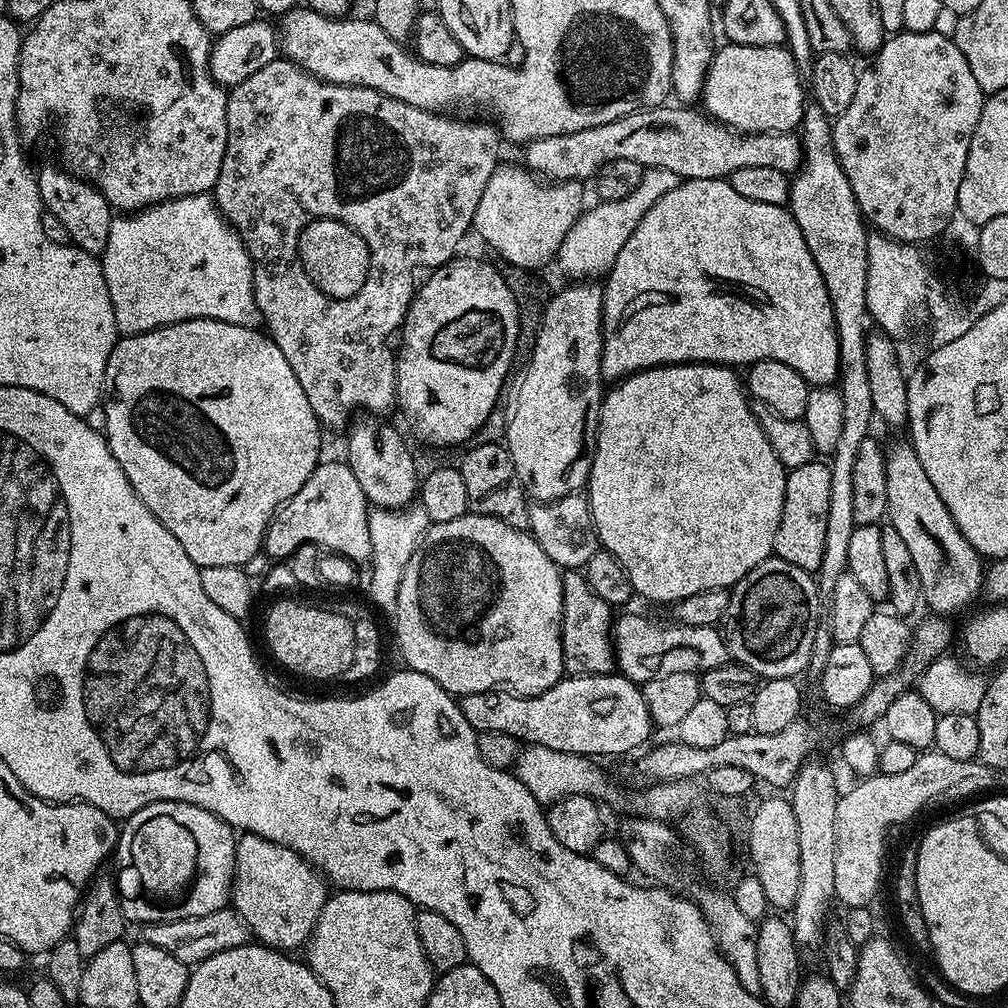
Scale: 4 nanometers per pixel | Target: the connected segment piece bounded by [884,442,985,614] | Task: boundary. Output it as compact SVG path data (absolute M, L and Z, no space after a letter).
M911 443L896 444L891 449L887 449L884 461L886 462L886 498L888 499L887 519L890 526L894 530L898 530L898 535L906 542L911 556L914 558L914 567L918 569L918 578L922 578L922 600L925 605L932 607L931 611L936 614L948 614L944 612L960 612L967 604L972 604L976 600L976 595L981 595L984 587L984 569L982 557L974 550L974 546L970 546L970 542L966 542L966 538L962 534L962 530L958 530L958 526L954 522L954 518L950 518L950 510L946 510L946 502L942 502L942 498L938 498L938 490L934 490L934 482L930 482L930 478L926 478L926 470L922 470L922 462L918 462L918 454L912 449Z

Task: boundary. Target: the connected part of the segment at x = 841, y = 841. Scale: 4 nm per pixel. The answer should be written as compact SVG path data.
M935 750L919 753L914 766L902 774L865 775L853 789L836 801L834 834L835 899L844 903L845 909L867 908L880 888L880 875L884 872L884 835L888 828L916 816L931 800L936 800L951 784L960 780L960 771L966 768L965 761L946 758Z

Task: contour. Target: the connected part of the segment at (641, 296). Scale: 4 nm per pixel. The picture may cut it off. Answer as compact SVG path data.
M727 179L681 180L678 186L674 186L674 190L670 190L670 194L662 194L662 198L658 198L658 202L654 202L654 206L650 206L650 210L646 210L646 218L642 218L642 222L638 222L638 230L634 230L634 234L630 234L626 246L622 246L622 250L618 250L618 258L612 269L606 274L602 287L604 289L604 345L602 346L600 375L605 381L619 382L625 376L632 376L635 372L641 372L647 368L659 368L661 364L723 364L725 366L741 364L741 366L747 366L759 360L773 360L774 362L786 362L786 366L798 370L798 374L802 374L802 378L806 378L806 382L810 386L832 386L837 383L840 375L840 359L838 358L838 334L834 322L834 310L830 306L830 294L826 294L826 282L822 282L822 274L818 270L818 265L814 263L814 254L810 254L810 246L806 246L806 238L802 238L802 230L798 230L798 222L794 222L792 213L787 207L779 208L770 206L766 202L750 202L750 198L742 198L742 194L738 194L738 190L734 190L734 186L730 186Z

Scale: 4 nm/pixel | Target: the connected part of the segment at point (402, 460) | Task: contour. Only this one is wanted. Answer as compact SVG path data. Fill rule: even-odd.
M368 416L364 422L355 424L347 433L348 456L346 462L350 470L354 470L354 478L358 478L358 486L362 486L362 494L366 494L369 505L377 508L407 508L417 499L418 496L418 475L415 468L413 449L408 449L404 436L392 424L387 424L387 419Z

